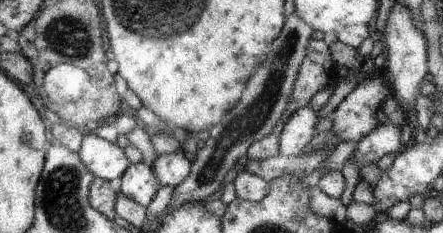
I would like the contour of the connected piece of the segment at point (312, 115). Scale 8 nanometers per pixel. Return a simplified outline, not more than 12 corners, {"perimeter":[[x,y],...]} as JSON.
{"perimeter":[[310,106],[297,109],[279,135],[279,154],[299,156],[318,122]]}

